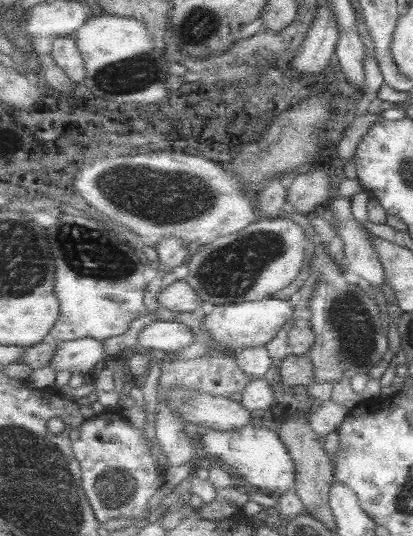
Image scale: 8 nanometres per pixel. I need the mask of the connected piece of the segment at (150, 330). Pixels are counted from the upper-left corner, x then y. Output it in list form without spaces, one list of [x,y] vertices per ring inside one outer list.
[[[155,321],[147,325],[137,341],[137,349],[151,349],[151,351],[167,351],[167,353],[177,353],[179,349],[191,347],[195,341],[195,335],[189,327],[183,323],[171,321]]]

